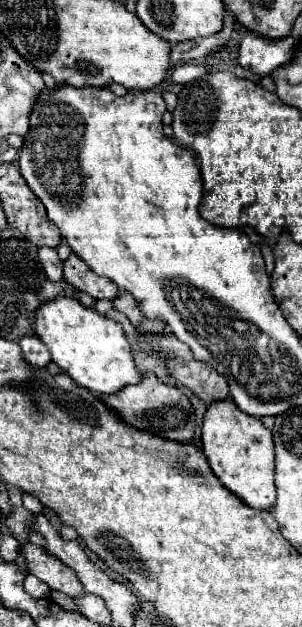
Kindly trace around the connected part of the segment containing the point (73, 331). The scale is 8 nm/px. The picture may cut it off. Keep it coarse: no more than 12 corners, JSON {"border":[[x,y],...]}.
{"border":[[56,297],[36,337],[94,395],[140,381],[120,323]]}

